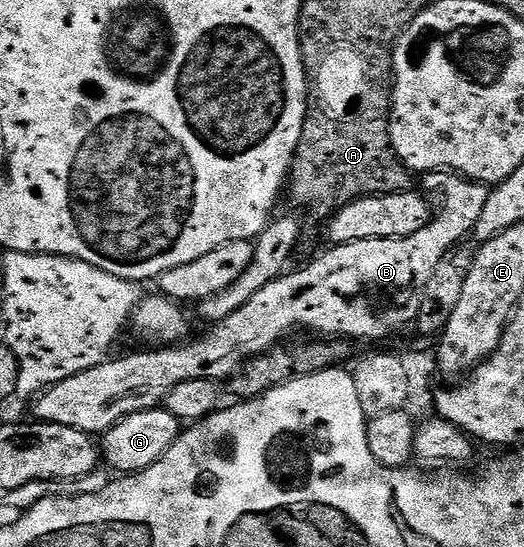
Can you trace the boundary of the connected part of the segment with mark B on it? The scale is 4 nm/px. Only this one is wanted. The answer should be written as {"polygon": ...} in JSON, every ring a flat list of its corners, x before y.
{"polygon":[[430,171,422,179,425,180,419,184,420,190,426,196,432,197,435,203,437,198,438,207,436,203,435,214,427,225,423,225,423,229,419,229,419,233,411,233,411,237,402,239,368,239,330,246,330,251,323,252,306,267,301,267,298,271,290,270,275,281,263,285,263,289,259,289,259,293,255,293,255,297,251,297,247,305,235,309,231,317,212,324,205,329,209,331,203,332,198,339,190,338,180,345,141,349,145,351,139,352,138,355,125,355,122,359,110,358,98,367,87,369,75,377,67,377,67,381,59,381,54,387,48,387,36,396,32,404,33,411,37,414,34,416,42,423,67,425,88,435,100,437,107,429,123,421,123,417,162,406,165,398,181,382,200,379,221,381,232,376,245,360,278,346,286,338,284,335,296,327,302,327,303,330,309,331,305,333,312,333,317,337,341,336,354,341,353,339,385,339,392,331,397,331,408,323,410,326,416,320,420,295,430,280,431,273,435,271,439,261,443,260,443,255,462,242,460,239,473,235,473,226,479,221,483,209,487,206,490,192,486,184,466,179,464,175,455,171]]}

